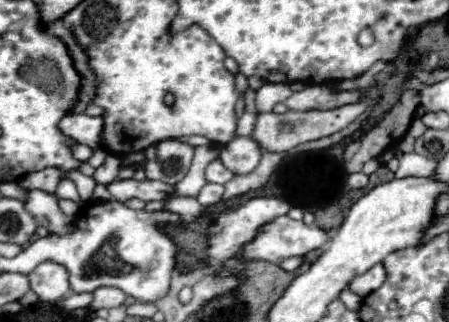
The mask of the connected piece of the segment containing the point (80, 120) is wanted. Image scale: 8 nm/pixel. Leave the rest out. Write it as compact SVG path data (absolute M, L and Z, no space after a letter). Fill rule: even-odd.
M68 113L60 121L60 131L74 139L76 143L84 143L92 149L100 147L100 131L102 131L102 117L88 117L84 113Z

